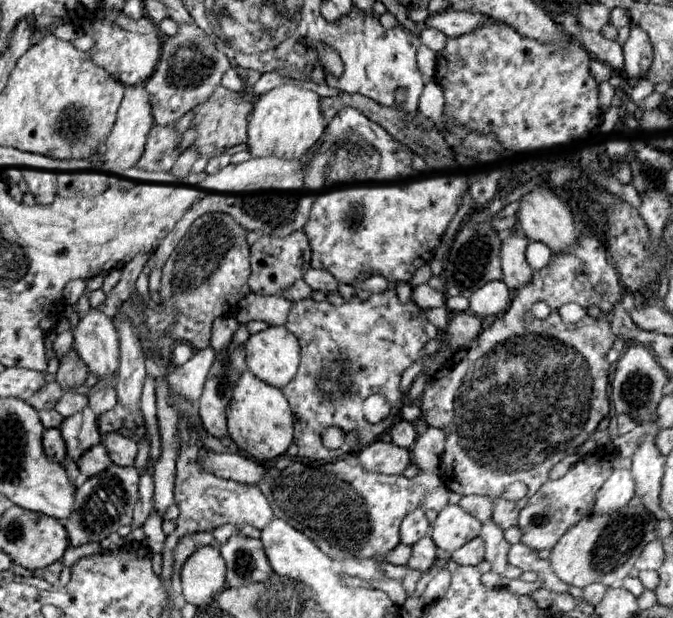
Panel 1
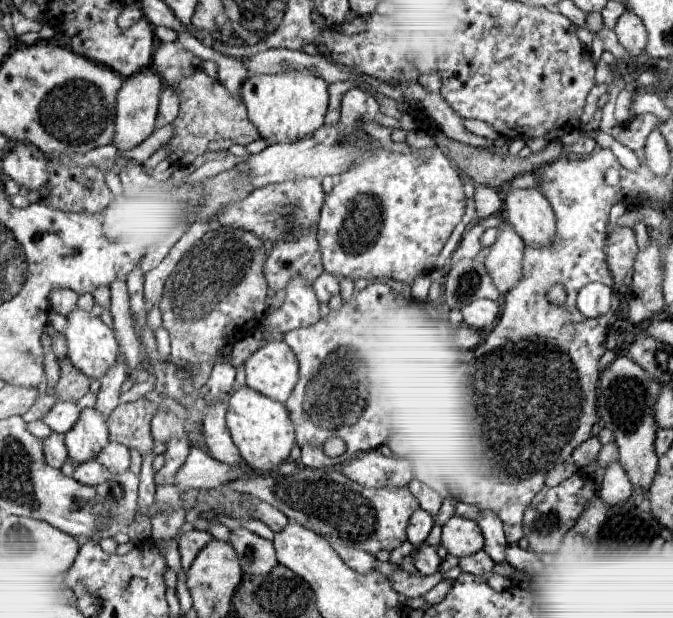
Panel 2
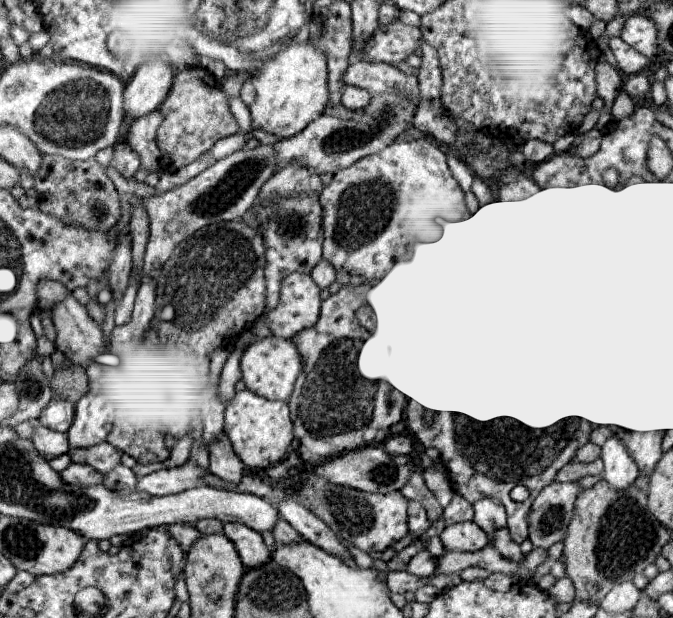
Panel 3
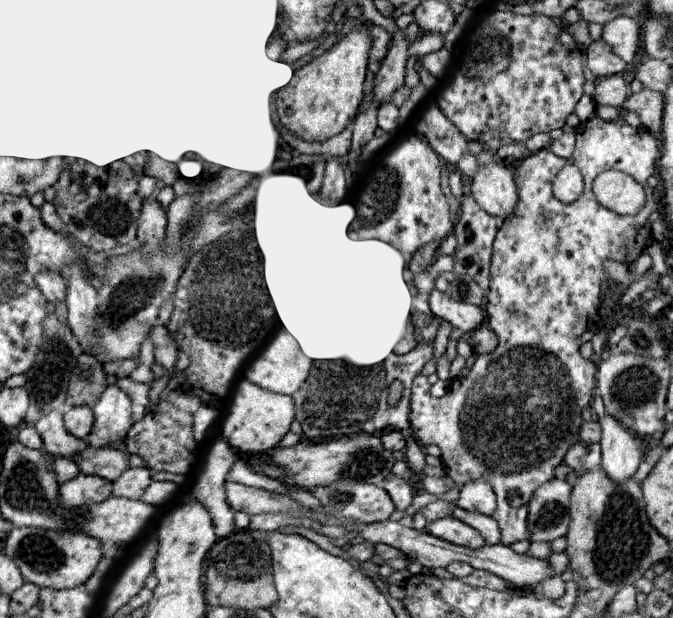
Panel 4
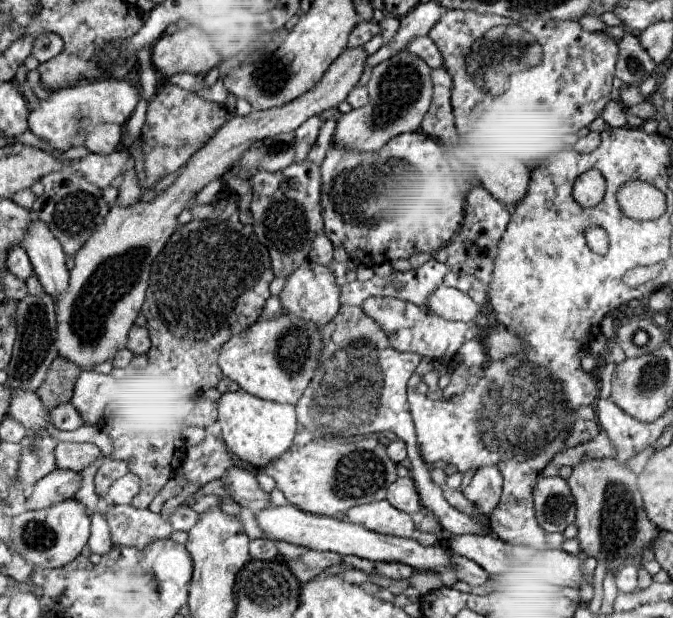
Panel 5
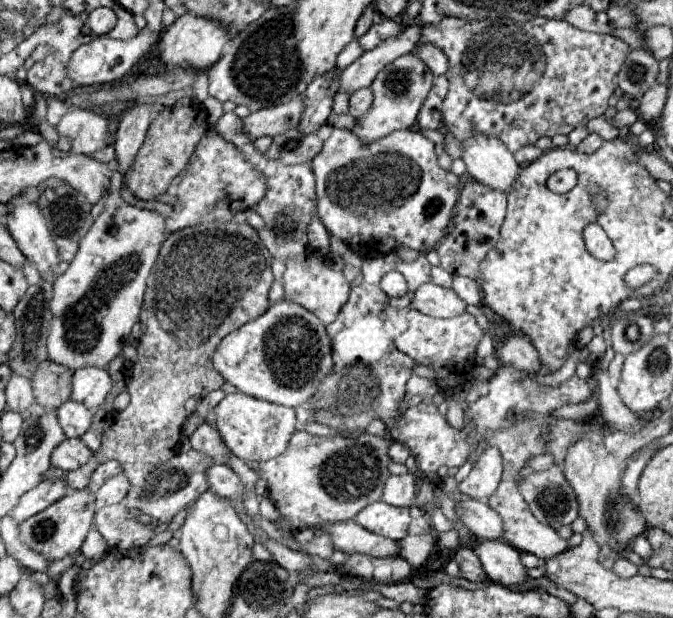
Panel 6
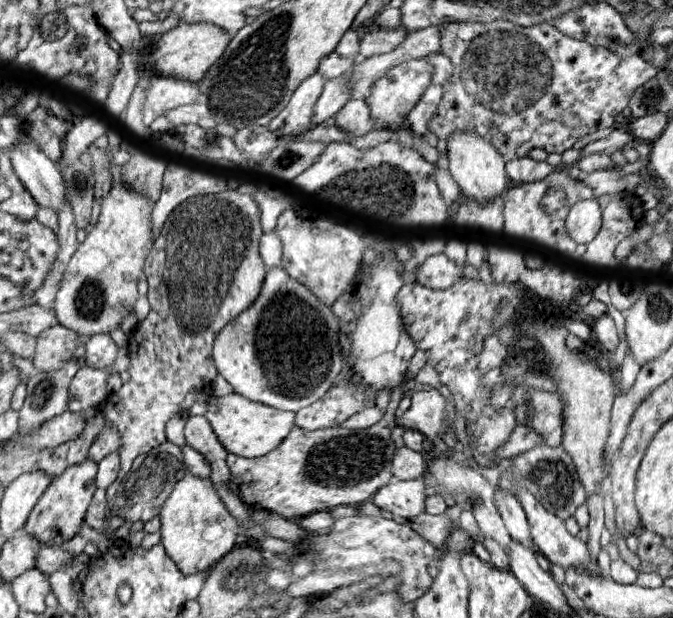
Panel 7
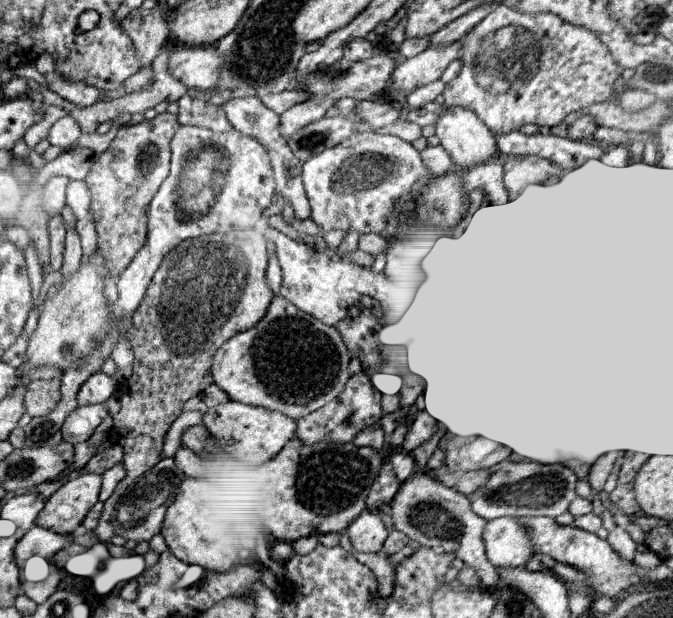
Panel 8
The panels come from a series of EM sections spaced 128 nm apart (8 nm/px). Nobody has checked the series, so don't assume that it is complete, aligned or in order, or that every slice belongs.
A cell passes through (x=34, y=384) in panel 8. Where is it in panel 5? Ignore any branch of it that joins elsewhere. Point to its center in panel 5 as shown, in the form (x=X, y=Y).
(x=57, y=388)

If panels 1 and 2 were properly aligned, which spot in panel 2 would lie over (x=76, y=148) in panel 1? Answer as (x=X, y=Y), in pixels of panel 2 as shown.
(x=71, y=135)

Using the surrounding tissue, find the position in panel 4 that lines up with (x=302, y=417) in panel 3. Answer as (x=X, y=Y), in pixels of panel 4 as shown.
(x=301, y=410)

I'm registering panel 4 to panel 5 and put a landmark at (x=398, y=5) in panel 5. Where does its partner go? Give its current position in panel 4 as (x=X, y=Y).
(x=426, y=25)

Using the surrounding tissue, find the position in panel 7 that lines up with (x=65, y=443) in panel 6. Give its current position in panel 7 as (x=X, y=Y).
(x=69, y=415)

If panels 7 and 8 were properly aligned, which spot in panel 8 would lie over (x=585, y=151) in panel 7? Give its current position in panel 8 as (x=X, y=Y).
(x=587, y=123)

